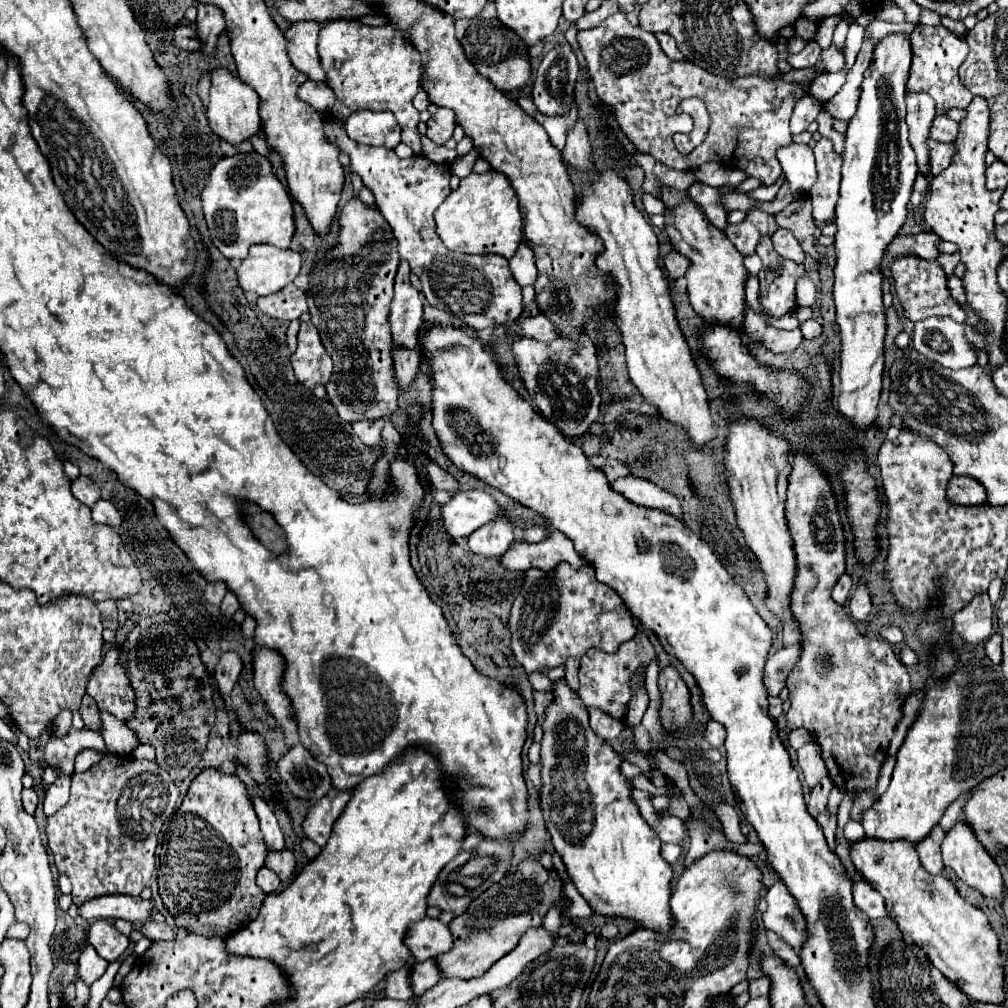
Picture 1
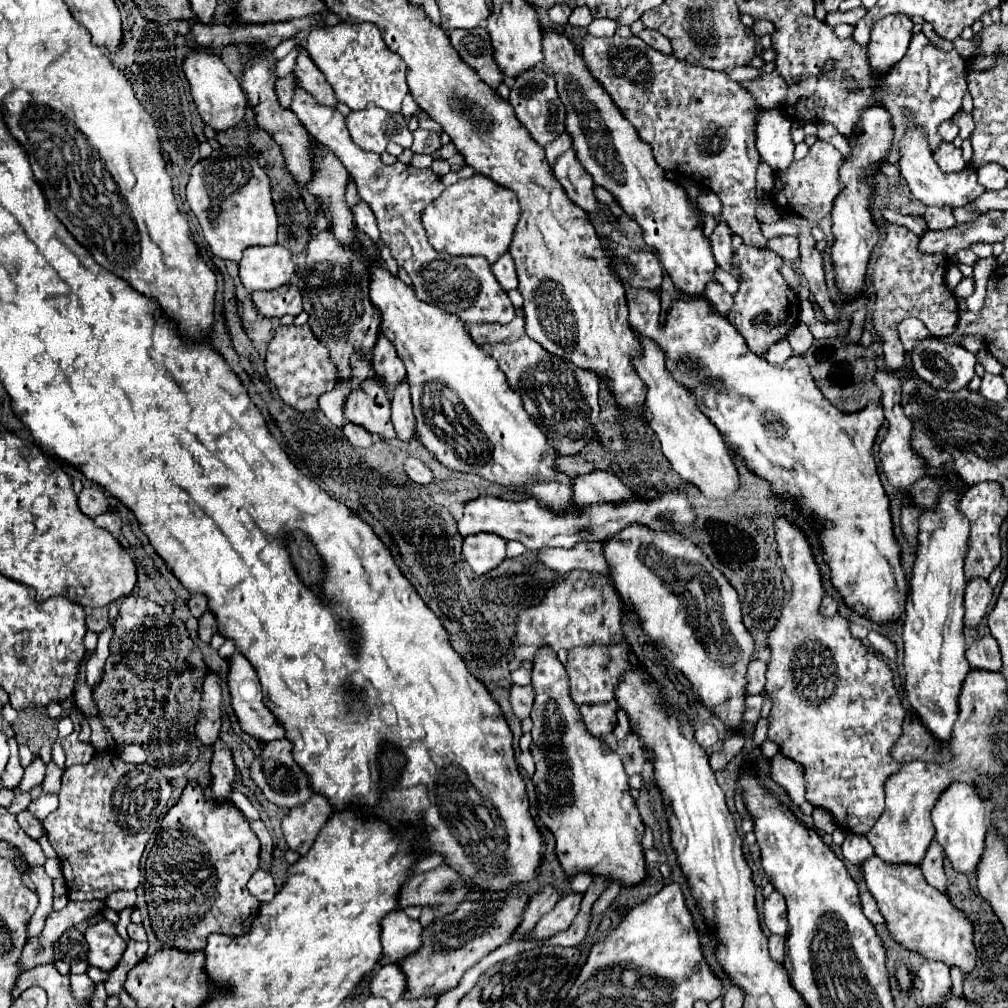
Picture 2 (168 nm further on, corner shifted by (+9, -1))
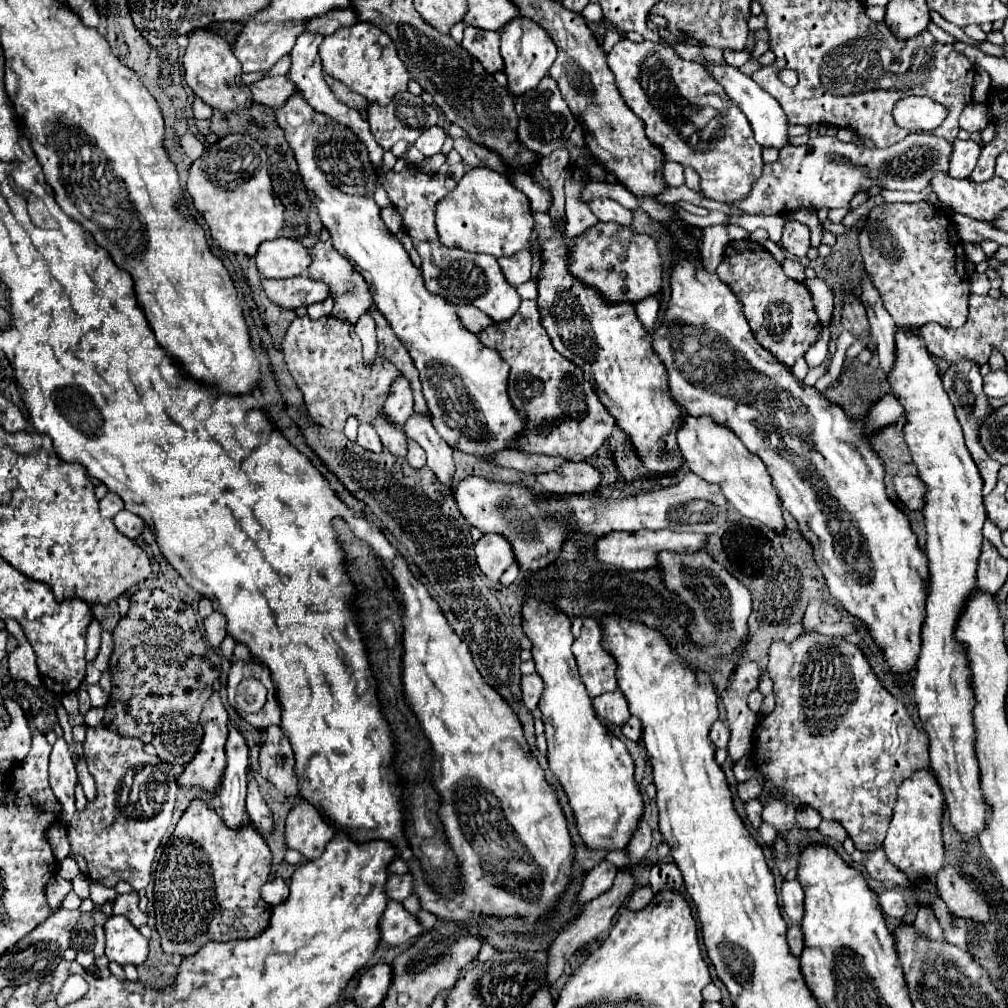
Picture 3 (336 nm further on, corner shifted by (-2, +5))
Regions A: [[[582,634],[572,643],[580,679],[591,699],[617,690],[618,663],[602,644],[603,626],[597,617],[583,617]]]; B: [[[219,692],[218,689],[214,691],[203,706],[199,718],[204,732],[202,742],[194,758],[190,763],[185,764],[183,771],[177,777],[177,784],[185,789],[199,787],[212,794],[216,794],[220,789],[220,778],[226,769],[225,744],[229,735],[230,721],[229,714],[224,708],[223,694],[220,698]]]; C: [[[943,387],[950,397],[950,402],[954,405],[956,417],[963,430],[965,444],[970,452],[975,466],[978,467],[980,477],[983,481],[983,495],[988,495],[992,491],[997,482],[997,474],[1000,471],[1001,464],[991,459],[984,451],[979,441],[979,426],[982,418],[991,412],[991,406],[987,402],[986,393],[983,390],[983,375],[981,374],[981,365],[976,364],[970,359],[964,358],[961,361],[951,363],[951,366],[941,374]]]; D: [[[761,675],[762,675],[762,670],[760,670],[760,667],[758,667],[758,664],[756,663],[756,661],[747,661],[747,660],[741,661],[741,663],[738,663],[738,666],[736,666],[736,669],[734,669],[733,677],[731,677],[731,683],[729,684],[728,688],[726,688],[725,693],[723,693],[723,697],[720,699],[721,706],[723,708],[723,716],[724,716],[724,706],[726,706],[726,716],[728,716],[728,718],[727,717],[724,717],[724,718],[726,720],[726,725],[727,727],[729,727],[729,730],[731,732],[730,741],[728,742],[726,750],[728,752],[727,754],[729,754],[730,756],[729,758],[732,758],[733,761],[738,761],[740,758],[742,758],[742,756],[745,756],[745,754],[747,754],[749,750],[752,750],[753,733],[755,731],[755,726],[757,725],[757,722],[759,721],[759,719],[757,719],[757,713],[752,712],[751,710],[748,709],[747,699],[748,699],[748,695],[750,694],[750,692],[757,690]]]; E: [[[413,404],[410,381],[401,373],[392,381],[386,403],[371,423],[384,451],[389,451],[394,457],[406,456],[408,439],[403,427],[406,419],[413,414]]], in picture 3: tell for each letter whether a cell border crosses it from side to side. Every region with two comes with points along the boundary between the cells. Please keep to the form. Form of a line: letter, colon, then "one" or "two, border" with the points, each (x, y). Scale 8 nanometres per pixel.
A: one
B: one
C: one
D: one
E: two, border (382, 411), (396, 425), (402, 427)

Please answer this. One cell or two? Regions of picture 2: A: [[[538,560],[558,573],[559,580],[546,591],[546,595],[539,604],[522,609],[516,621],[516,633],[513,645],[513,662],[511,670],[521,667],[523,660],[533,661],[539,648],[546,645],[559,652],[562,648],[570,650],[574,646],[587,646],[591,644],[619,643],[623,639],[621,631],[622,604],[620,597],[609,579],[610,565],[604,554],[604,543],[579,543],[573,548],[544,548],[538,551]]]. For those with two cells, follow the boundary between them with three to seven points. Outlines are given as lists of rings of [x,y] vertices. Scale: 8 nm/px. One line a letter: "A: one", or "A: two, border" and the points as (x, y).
A: two, border (607, 575), (595, 571), (575, 569), (559, 576)

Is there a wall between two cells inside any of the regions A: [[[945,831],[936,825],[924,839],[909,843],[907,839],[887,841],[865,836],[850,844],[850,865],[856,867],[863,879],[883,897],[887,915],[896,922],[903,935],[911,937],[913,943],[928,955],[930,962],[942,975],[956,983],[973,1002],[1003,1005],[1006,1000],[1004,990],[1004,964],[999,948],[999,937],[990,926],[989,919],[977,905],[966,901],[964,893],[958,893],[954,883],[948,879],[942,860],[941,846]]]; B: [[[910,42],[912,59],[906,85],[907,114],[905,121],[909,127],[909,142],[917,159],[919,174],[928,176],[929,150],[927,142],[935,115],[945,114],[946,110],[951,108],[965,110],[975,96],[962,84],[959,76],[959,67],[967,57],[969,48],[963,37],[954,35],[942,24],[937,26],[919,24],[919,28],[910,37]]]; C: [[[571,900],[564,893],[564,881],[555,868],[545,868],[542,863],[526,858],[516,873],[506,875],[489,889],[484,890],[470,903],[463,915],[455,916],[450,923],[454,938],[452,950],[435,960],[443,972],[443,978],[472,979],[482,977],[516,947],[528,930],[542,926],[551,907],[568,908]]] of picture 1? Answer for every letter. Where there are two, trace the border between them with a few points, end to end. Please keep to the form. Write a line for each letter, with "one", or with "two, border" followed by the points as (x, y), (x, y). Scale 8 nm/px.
A: two, border (914, 844), (919, 862), (930, 873), (944, 873)
B: two, border (907, 92), (914, 90), (926, 92), (931, 97), (937, 113)
C: one

